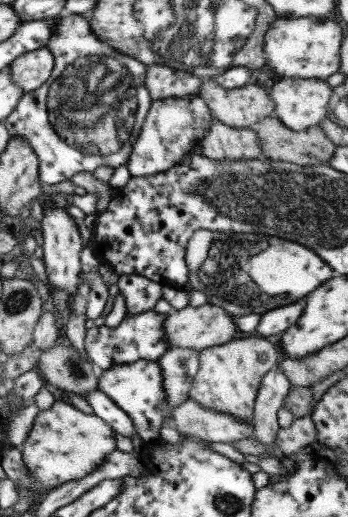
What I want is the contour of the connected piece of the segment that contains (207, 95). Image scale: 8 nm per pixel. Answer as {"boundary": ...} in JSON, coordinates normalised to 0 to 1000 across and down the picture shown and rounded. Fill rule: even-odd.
{"boundary":[[[592,153],[566,184],[598,205],[609,228],[667,248],[730,248],[747,230],[784,222],[782,193],[730,161],[647,172]]]}

